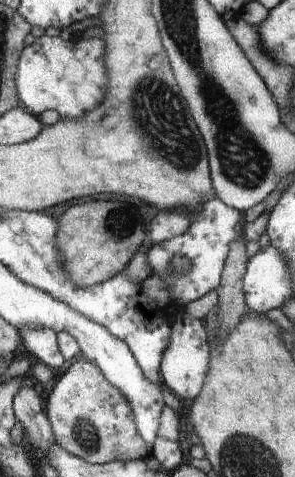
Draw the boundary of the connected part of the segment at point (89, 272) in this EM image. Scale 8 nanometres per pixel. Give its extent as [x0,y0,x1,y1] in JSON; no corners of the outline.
[58,200,145,287]

